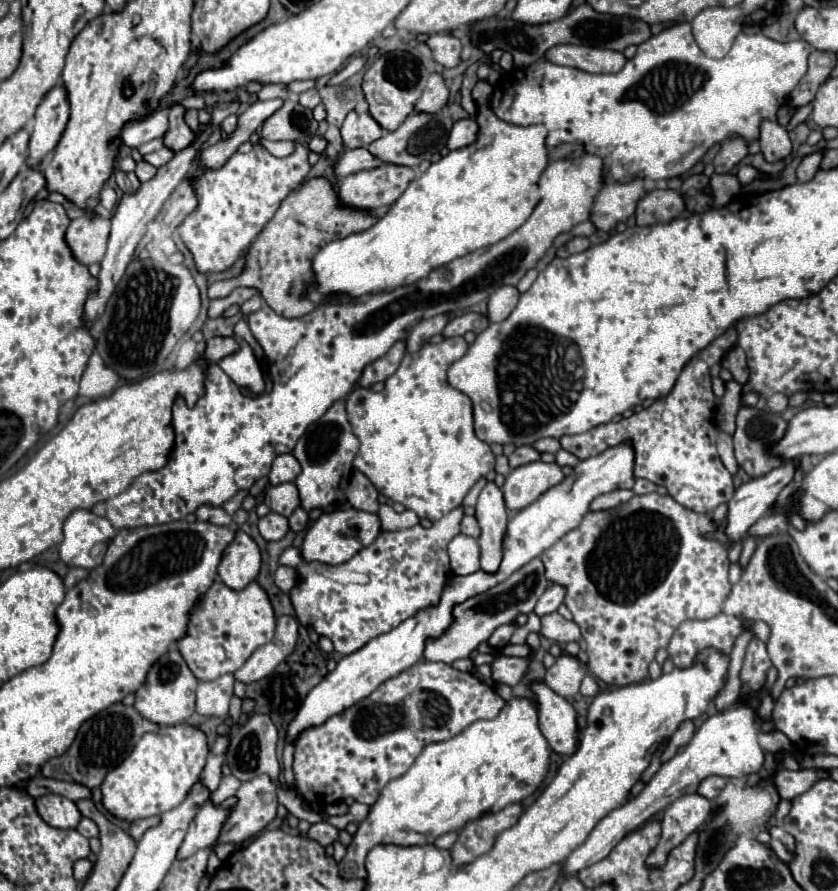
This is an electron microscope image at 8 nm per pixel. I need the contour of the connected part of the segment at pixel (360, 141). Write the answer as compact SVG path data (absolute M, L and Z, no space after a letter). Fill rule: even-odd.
M351 111L341 125L341 137L347 149L367 147L369 143L377 141L381 135L383 135L383 129L369 113Z

